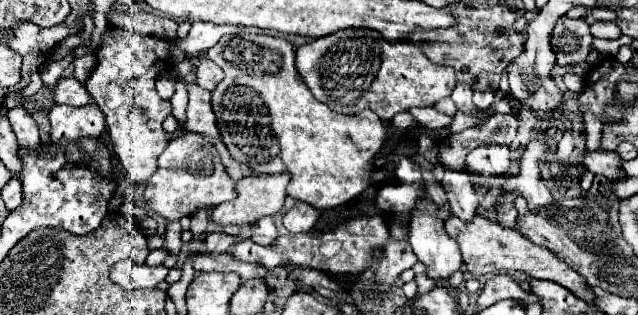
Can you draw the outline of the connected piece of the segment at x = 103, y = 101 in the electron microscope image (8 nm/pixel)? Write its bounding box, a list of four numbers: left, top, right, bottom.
[86,27,172,183]

